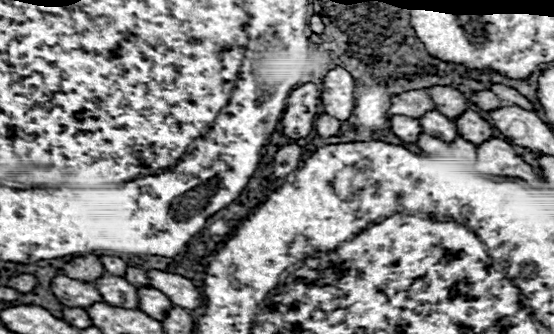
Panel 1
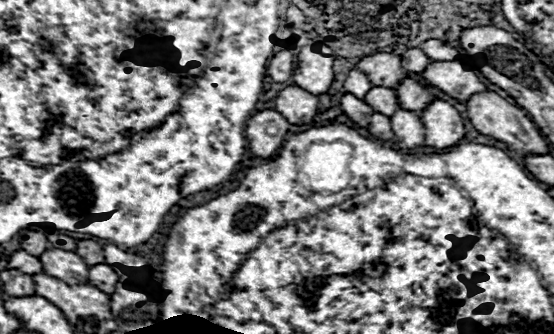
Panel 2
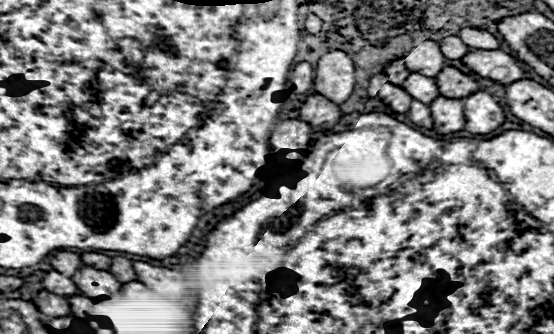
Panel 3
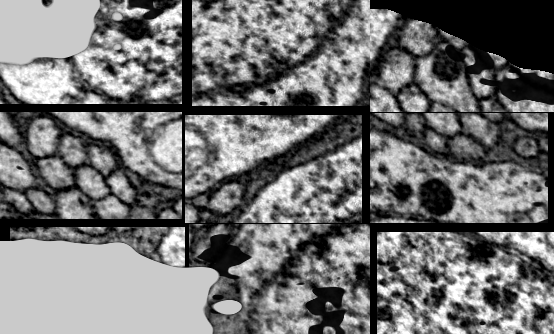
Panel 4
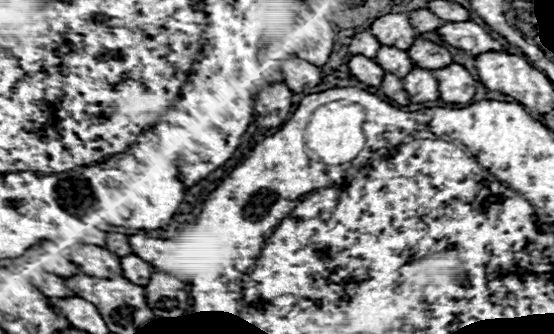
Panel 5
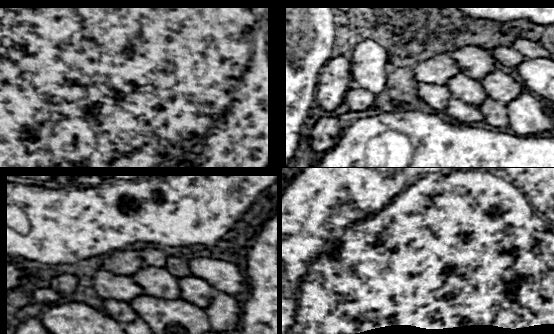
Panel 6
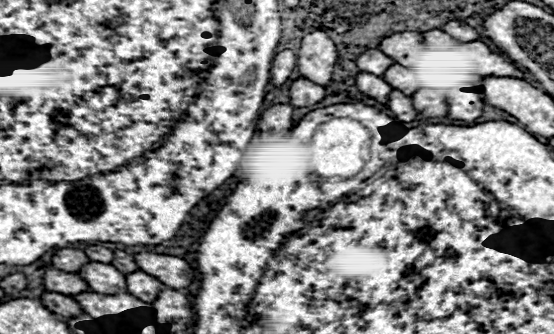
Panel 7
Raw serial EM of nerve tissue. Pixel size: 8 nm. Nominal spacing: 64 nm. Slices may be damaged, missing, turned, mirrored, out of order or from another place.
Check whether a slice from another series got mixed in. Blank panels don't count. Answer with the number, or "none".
none

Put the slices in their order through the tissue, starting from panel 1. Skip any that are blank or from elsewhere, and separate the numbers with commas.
1, 6, 4, 7, 5, 3, 2

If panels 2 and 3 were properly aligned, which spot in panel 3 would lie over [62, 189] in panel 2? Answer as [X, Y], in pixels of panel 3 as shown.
[87, 206]

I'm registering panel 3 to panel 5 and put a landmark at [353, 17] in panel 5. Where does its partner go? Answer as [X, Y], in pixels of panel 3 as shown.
[376, 59]

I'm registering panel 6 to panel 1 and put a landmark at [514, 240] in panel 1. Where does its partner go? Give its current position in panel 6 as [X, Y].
[553, 192]

